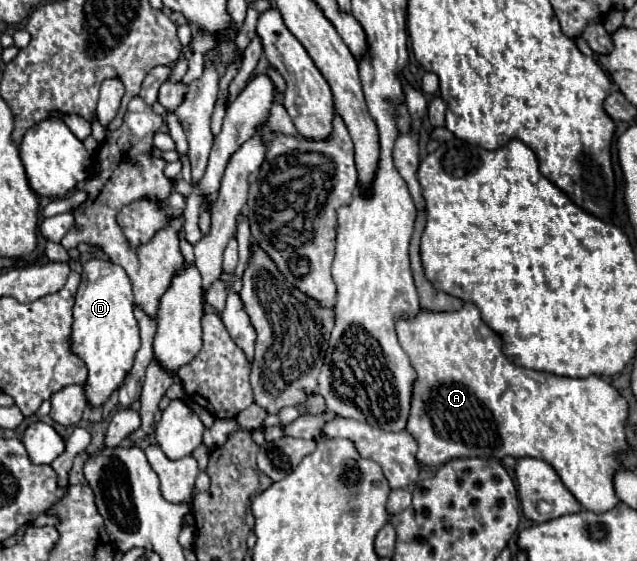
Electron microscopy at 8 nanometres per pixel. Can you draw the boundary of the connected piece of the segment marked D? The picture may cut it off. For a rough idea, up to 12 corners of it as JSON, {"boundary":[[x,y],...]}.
{"boundary":[[83,265],[73,353],[89,403],[105,403],[133,367],[139,325],[127,273]]}

